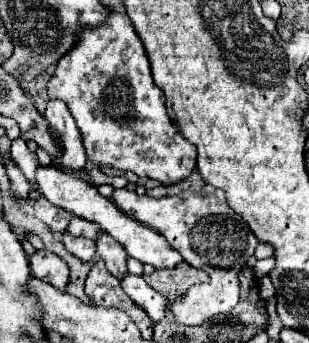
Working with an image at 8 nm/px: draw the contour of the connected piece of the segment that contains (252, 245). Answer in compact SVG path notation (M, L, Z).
M202 185L162 199L138 195L136 191L128 189L114 189L112 201L128 217L162 233L166 241L184 257L184 261L188 261L192 267L204 269L210 275L208 283L191 286L190 291L172 305L172 315L178 323L202 325L208 323L214 315L228 314L236 307L240 293L238 273L248 257L254 255L258 239L242 221L242 217L228 207L222 189Z

